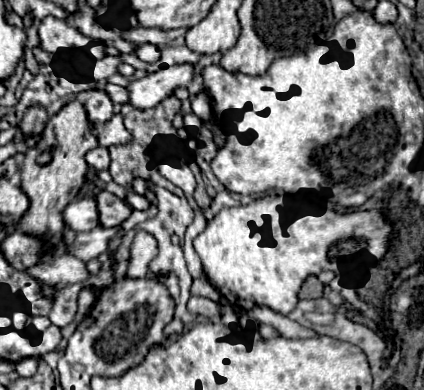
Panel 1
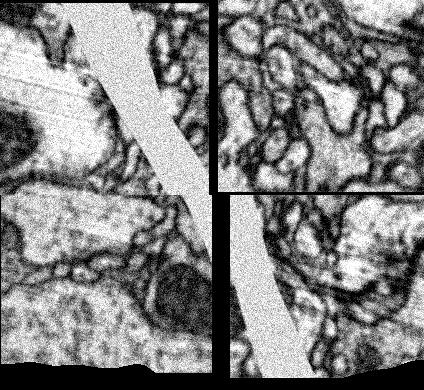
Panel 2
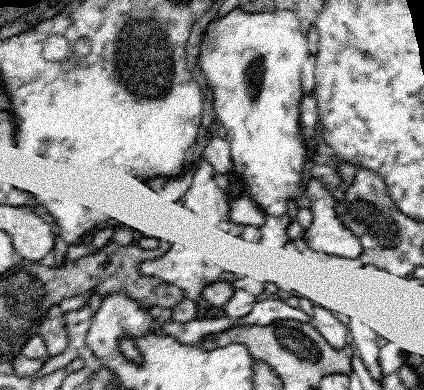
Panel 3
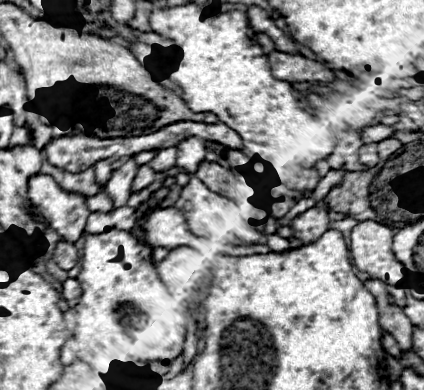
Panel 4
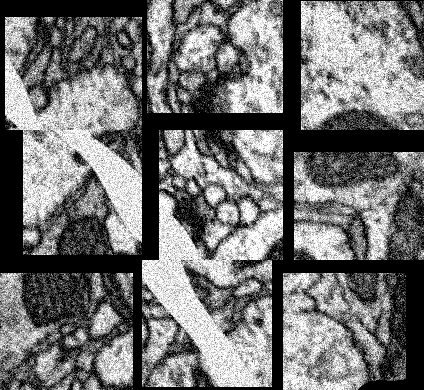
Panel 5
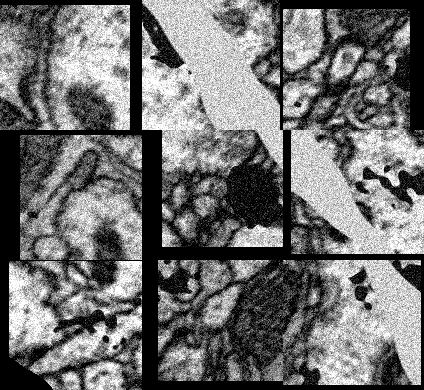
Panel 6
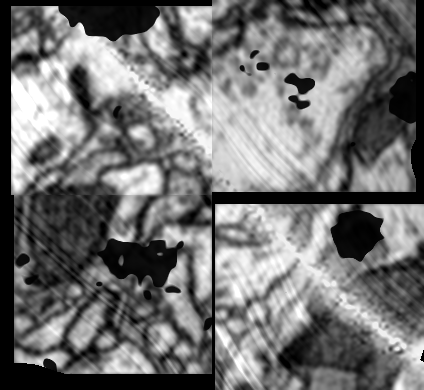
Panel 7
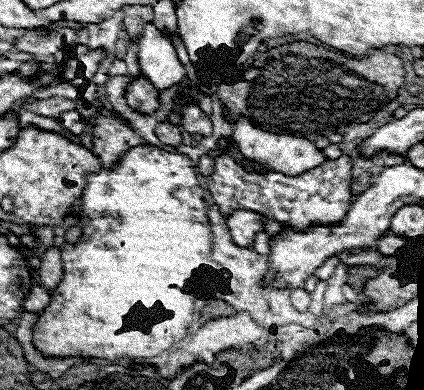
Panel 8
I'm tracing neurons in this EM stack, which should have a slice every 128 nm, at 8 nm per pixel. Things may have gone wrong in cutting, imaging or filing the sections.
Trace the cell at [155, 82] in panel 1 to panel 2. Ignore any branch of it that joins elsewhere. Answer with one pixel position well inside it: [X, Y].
[243, 35]

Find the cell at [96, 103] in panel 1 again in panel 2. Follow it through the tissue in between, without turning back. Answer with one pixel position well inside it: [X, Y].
[280, 61]

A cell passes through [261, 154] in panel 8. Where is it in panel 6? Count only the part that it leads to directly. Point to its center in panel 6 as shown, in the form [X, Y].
[214, 312]

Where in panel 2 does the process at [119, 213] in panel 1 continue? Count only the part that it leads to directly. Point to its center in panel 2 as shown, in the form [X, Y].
[273, 149]

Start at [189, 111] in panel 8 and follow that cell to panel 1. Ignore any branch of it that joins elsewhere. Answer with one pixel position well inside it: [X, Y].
[80, 212]

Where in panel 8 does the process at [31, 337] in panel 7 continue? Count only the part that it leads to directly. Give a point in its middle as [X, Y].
[396, 137]

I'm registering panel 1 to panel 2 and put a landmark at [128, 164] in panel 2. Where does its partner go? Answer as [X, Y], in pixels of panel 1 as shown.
[201, 185]

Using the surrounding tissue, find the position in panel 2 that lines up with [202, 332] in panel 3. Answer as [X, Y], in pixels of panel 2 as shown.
[303, 108]

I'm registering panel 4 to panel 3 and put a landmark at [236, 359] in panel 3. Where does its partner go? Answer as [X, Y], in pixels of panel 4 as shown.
[201, 93]

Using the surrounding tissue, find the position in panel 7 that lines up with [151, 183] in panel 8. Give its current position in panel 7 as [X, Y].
[199, 108]

